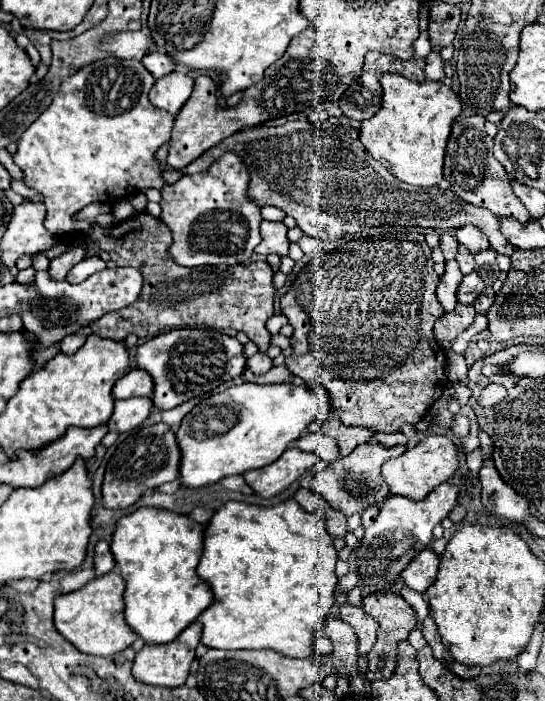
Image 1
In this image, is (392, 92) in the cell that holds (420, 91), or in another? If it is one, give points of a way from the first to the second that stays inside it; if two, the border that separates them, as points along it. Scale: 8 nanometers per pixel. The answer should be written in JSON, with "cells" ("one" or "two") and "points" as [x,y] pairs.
{"cells":"one","points":[[405,100]]}

